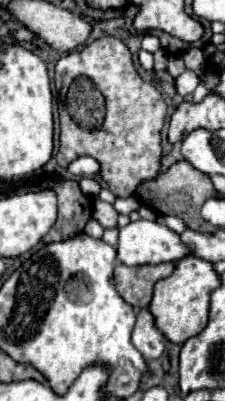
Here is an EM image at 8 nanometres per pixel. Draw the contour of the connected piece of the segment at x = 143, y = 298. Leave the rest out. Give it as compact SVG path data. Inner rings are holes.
M158 263L158 265L140 265L140 267L128 267L118 265L114 269L114 281L118 293L134 307L148 307L152 301L154 285L172 275L176 263Z

